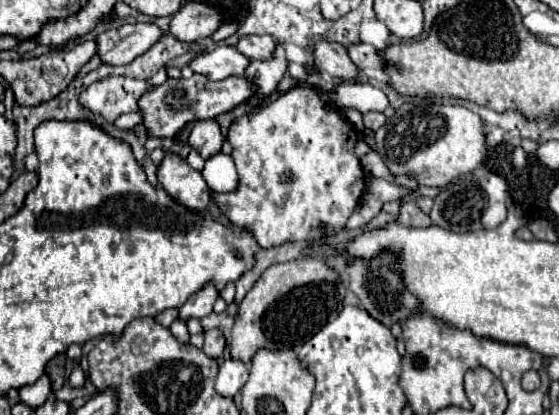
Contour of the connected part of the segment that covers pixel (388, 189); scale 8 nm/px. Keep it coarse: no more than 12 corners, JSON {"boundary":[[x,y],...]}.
{"boundary":[[370,179],[348,229],[364,227],[386,201],[410,193],[384,179]]}

